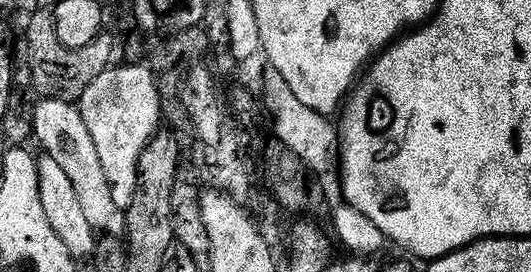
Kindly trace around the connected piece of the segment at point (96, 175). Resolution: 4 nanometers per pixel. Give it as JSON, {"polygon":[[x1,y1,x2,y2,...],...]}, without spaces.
{"polygon":[[56,98,36,101,33,138,36,143,39,141,43,145,42,153,57,160,65,176,69,176,69,181,81,199,81,209,92,228,107,236,122,235,127,229,126,213,113,204,113,188,109,188,105,168,101,168,101,156,97,156,97,144,93,144,93,136,89,136,89,128,85,125,78,105]]}

